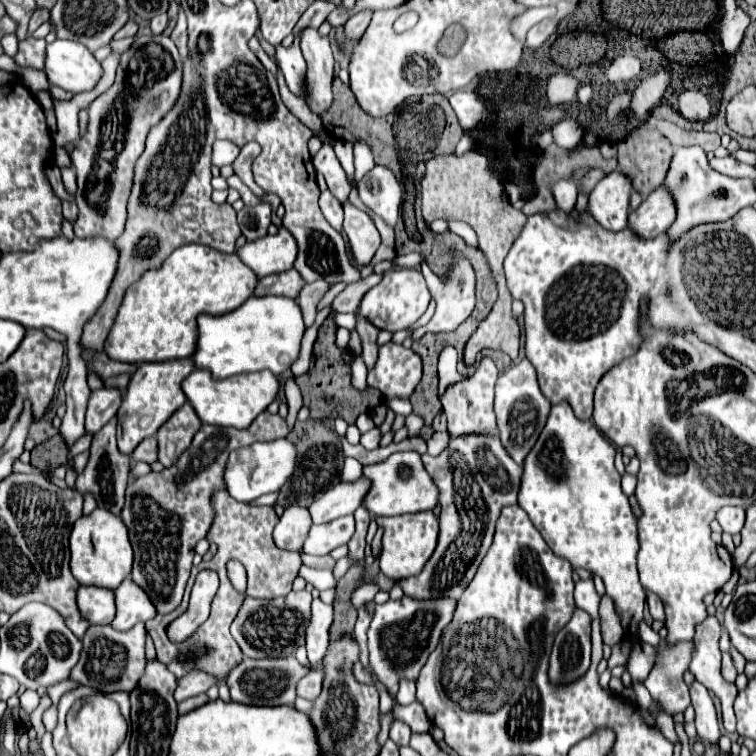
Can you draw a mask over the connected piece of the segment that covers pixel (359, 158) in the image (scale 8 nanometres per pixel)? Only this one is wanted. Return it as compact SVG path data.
M364 140L357 141L353 146L354 152L354 178L360 181L374 166L374 158L369 145Z

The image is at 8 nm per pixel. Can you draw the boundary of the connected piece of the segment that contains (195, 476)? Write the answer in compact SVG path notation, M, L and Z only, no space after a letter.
M268 411L260 413L246 429L202 425L190 447L178 457L178 469L166 467L160 473L152 471L128 483L122 521L130 531L130 543L134 547L132 579L150 595L160 615L174 611L182 601L192 567L192 549L208 535L214 521L214 507L210 499L216 491L226 489L222 483L222 471L226 467L228 453L256 441L274 441L286 435L286 421L280 415L270 415Z

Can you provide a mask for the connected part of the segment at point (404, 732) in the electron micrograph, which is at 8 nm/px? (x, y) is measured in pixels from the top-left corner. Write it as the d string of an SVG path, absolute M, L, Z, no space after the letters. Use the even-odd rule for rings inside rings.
M392 721L390 725L390 739L398 743L398 747L408 745L410 741L410 727L406 727L402 721Z

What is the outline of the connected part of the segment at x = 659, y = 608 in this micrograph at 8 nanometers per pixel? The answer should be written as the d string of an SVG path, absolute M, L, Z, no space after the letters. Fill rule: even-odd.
M646 593L646 601L648 601L648 607L650 607L650 615L652 619L658 619L658 621L664 621L664 605L662 601L654 595L654 593Z

